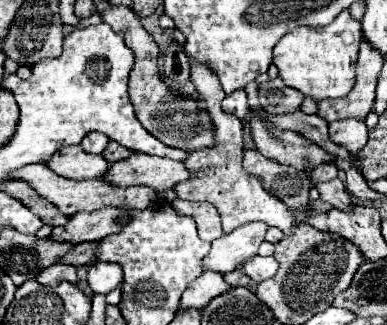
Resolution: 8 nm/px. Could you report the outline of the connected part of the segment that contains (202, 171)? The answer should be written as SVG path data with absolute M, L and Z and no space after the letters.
M192 62L192 82L194 82L194 86L200 94L200 100L204 102L208 114L212 116L218 144L214 148L196 150L184 160L184 166L192 172L192 176L174 186L176 196L182 198L182 200L214 204L220 218L222 218L222 228L224 228L226 234L232 232L238 226L260 220L260 222L266 222L268 226L280 228L286 236L290 236L292 228L298 224L296 218L298 218L298 214L304 212L304 208L296 208L294 212L288 210L288 206L284 202L280 202L278 198L268 194L262 188L262 184L258 180L254 180L254 176L250 176L242 168L242 156L244 156L244 150L242 150L242 122L236 116L230 116L230 114L222 112L220 102L224 100L226 94L222 92L222 86L218 84L218 78L214 76L214 72L210 72L206 66L198 64L198 62Z

